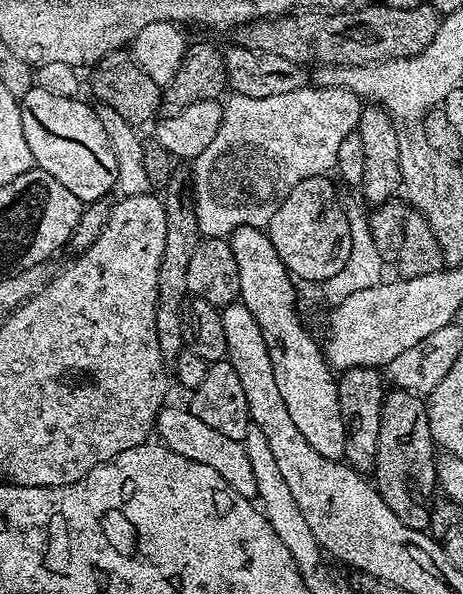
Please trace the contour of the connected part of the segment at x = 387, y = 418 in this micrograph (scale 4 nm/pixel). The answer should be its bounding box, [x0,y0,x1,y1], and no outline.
[371,388,436,530]

